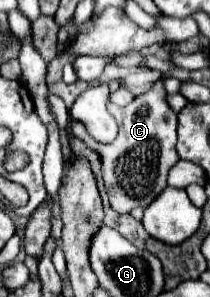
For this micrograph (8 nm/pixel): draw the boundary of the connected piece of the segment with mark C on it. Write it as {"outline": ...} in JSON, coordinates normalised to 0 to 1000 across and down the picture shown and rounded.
{"outline":[[[752,266],[714,306],[648,320],[610,360],[552,360],[543,347],[514,347],[514,380],[562,414],[562,455],[533,481],[476,481],[438,468],[390,407],[343,421],[343,448],[476,515],[495,616],[533,697],[562,717],[619,717],[638,697],[705,697],[790,636],[800,576],[857,542],[857,529],[838,522],[848,380],[829,380],[800,354],[781,266]]]}

